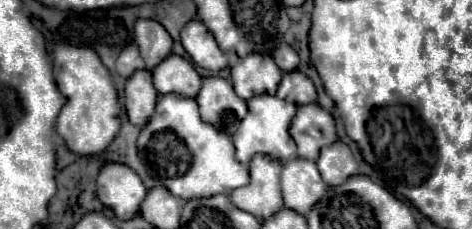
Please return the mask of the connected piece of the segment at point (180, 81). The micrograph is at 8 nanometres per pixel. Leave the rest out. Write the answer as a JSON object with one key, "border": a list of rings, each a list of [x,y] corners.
{"border":[[[169,55],[153,69],[155,89],[159,93],[175,93],[179,97],[197,97],[201,77],[193,63],[181,55]]]}

